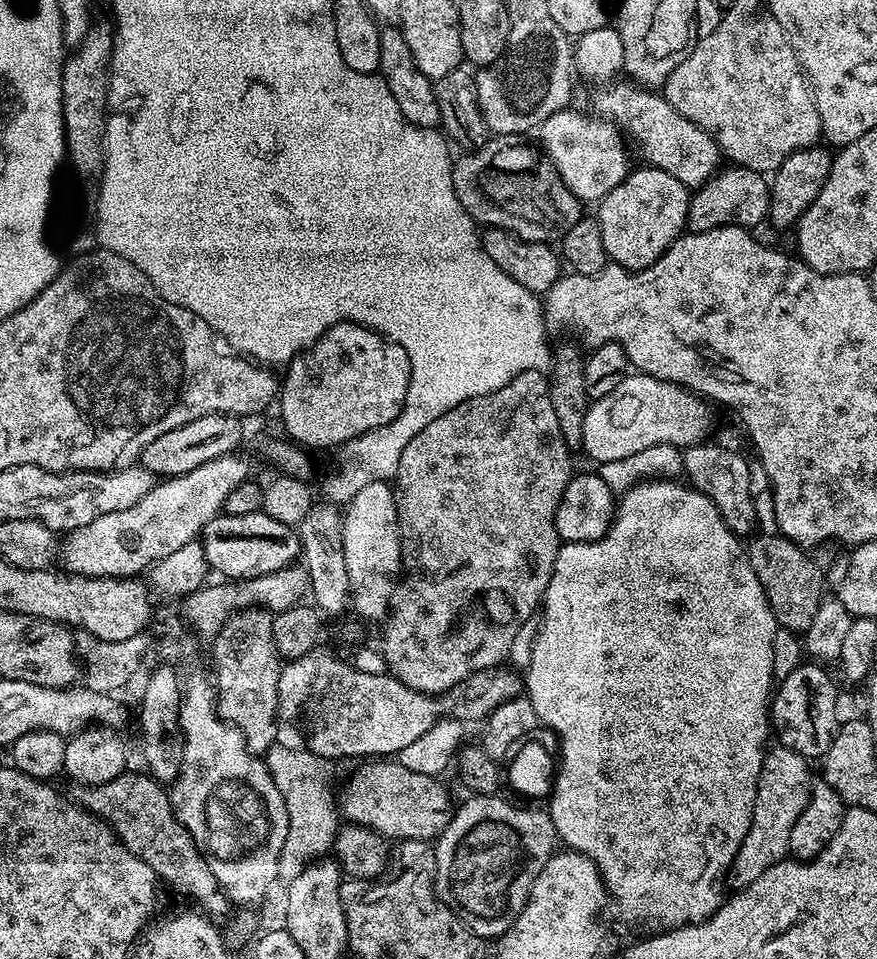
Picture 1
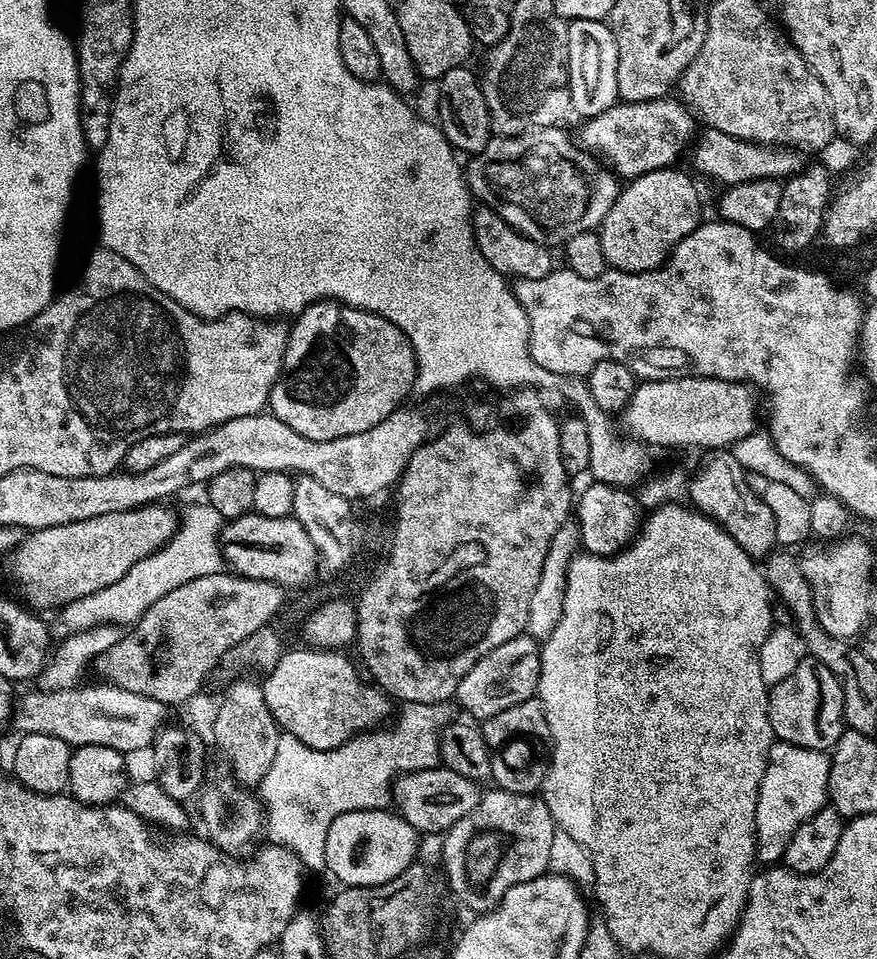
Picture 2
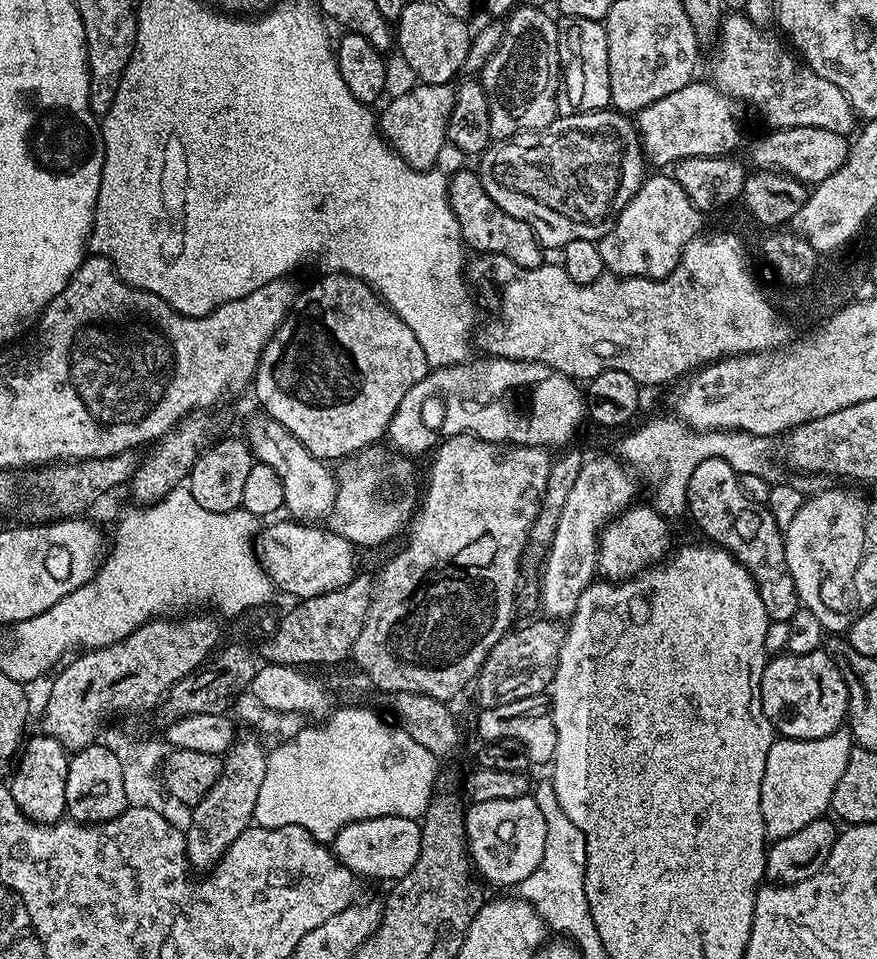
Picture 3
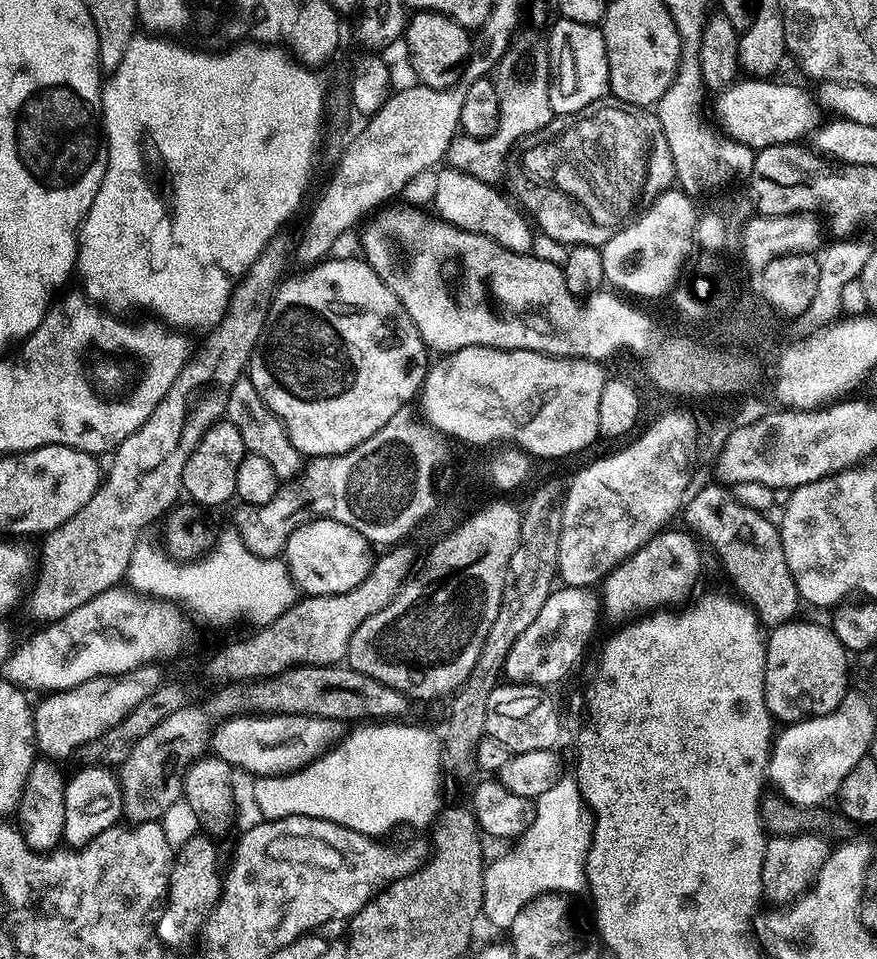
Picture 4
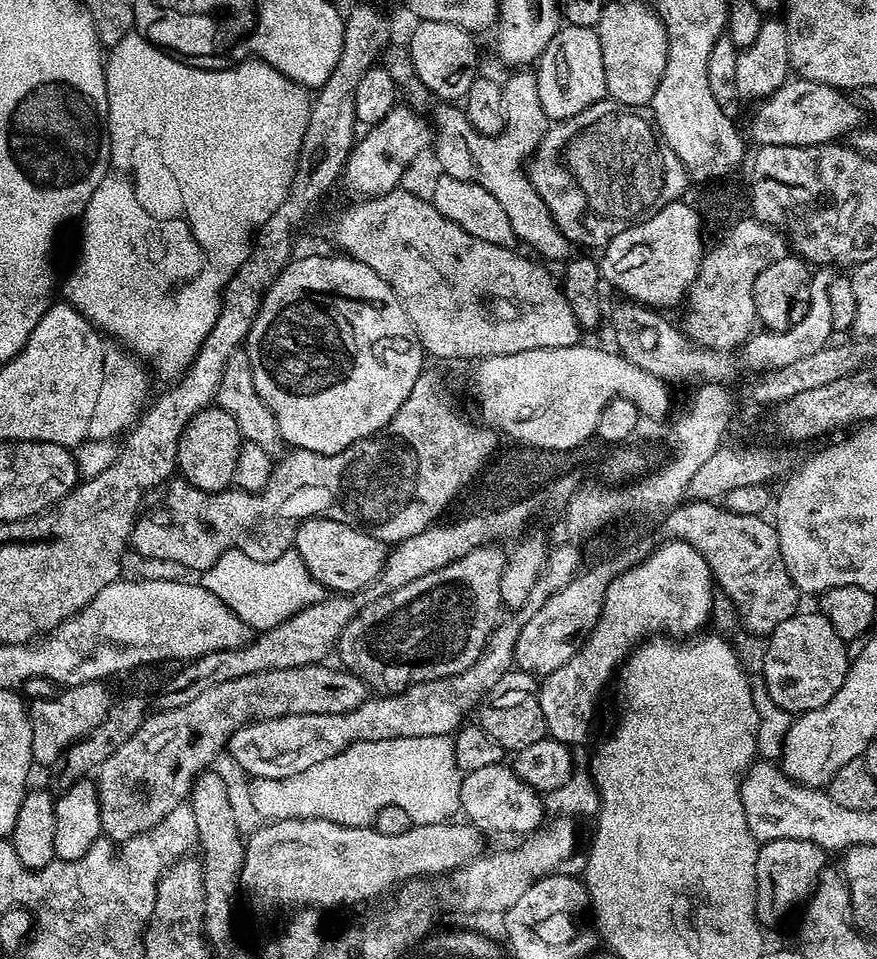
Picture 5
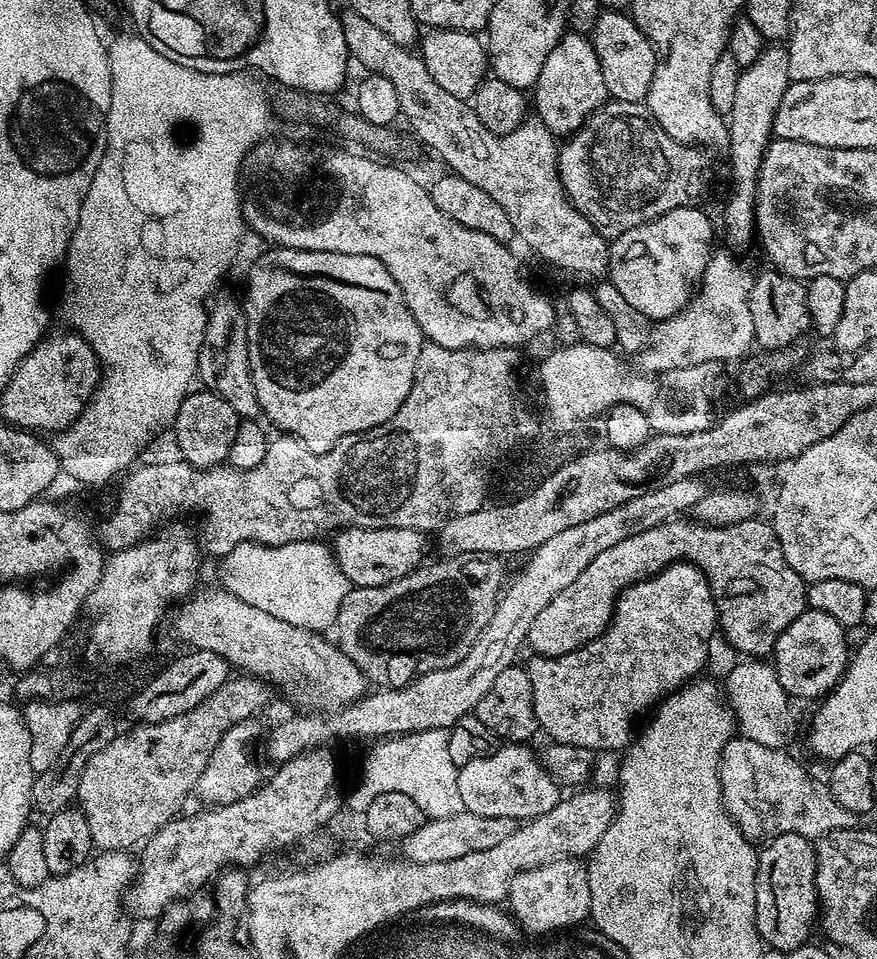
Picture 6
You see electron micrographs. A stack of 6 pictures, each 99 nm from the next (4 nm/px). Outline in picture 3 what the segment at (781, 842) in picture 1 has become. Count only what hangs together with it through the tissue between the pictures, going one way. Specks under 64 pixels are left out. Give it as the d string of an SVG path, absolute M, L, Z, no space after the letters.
M848 730L826 734L817 740L773 739L770 754L766 754L766 770L762 774L760 805L765 833L773 841L810 826L829 811L834 786L850 762L854 741Z

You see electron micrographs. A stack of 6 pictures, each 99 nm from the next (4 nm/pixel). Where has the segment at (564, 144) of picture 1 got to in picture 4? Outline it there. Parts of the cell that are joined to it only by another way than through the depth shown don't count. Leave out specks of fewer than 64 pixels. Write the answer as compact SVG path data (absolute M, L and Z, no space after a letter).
M740 78L715 97L716 120L724 131L721 133L732 143L759 150L779 144L795 144L802 136L811 137L816 131L822 120L817 105L803 96L802 89L772 81L770 78Z

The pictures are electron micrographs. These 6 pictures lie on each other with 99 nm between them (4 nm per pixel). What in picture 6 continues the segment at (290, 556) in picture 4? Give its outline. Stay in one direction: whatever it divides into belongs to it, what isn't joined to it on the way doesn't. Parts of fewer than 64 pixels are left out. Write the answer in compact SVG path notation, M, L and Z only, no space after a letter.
M346 528L335 533L334 559L354 588L386 586L408 576L425 563L424 547L429 537L409 528Z

